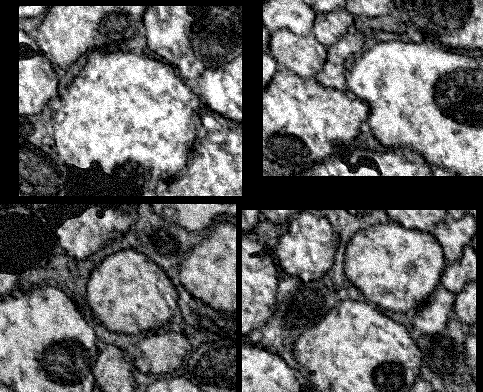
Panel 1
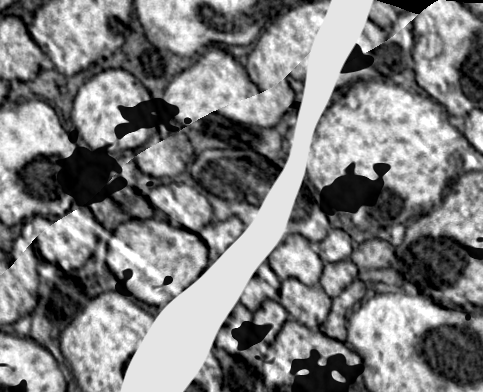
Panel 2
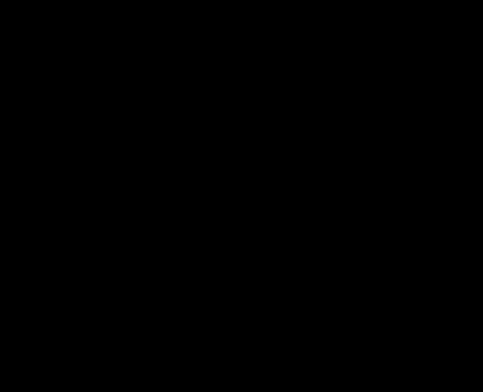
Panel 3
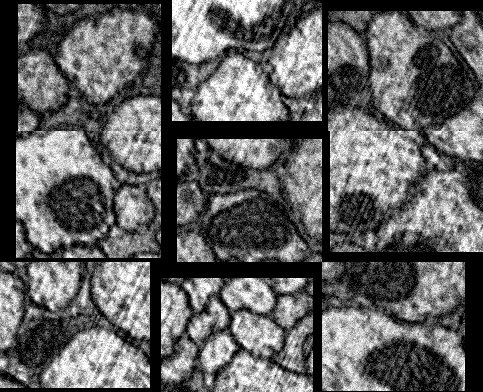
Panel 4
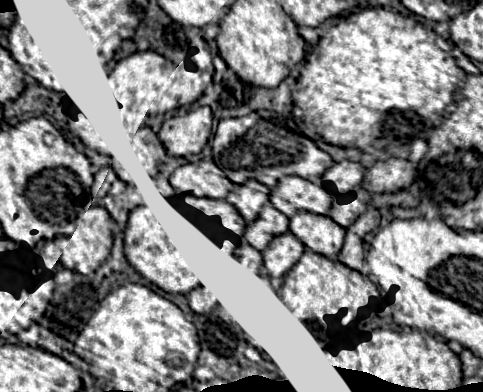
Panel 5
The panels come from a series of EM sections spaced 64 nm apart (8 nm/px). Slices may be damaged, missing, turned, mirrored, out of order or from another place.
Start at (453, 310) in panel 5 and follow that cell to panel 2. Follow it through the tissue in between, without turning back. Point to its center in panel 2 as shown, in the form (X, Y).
(449, 367)

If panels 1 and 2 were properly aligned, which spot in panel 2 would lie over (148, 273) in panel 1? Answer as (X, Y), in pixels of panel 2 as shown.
(133, 93)

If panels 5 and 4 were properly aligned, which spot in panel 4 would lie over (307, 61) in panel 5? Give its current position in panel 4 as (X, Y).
(295, 148)

